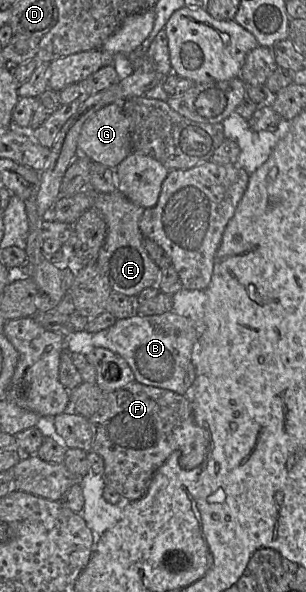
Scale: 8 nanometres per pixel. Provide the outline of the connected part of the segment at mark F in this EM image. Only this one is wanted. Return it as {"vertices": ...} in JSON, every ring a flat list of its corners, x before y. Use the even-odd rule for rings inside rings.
{"vertices":[[136,381,120,389,105,392,99,410,88,418,92,432,92,451,104,461,103,481,106,486,117,491,124,501,142,498,156,470,174,452,191,444,204,430,195,421,190,400,174,391,148,386]]}

